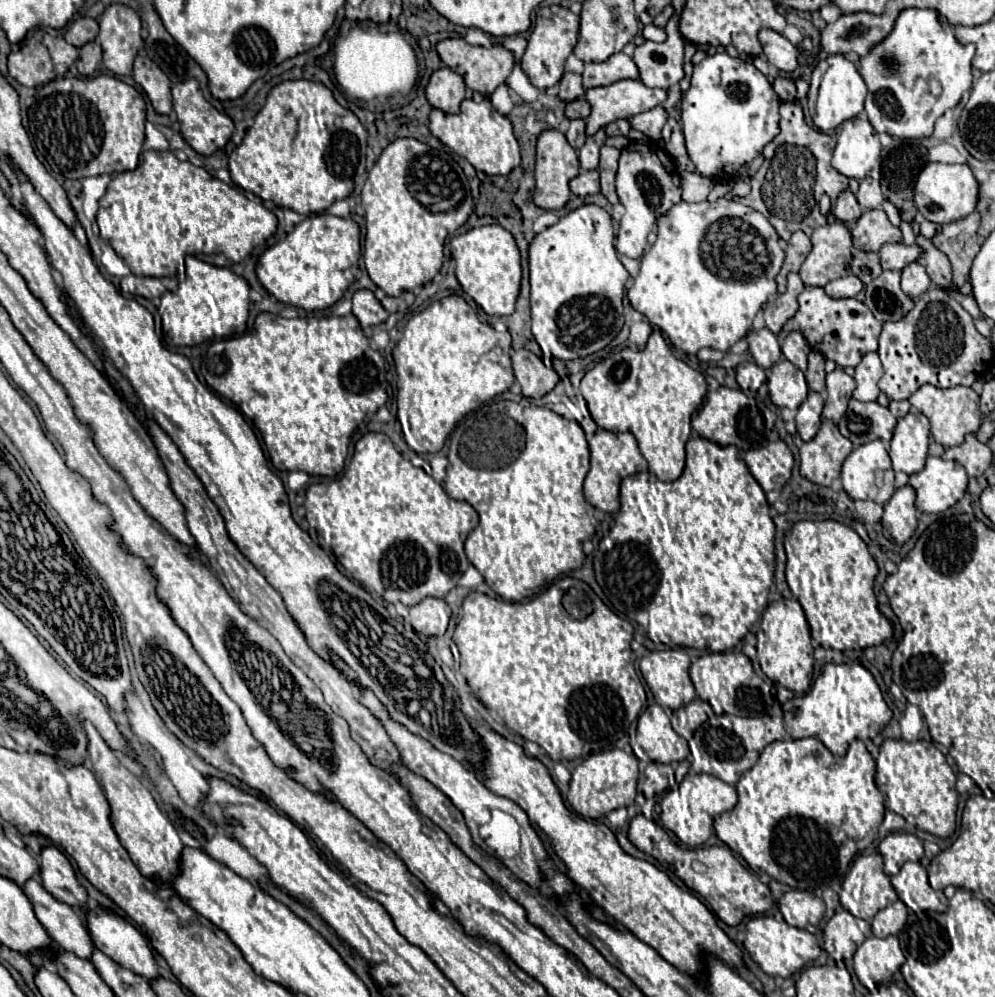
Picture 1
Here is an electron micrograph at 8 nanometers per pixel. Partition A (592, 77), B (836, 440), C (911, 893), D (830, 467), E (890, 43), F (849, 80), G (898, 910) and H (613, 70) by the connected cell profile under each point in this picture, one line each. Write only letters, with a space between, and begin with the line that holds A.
A H
B D
C
E
F
G

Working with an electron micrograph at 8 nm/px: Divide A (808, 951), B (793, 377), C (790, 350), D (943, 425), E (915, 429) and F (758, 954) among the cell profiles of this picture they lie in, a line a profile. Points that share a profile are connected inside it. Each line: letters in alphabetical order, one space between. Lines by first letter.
A F
B
C
D
E

